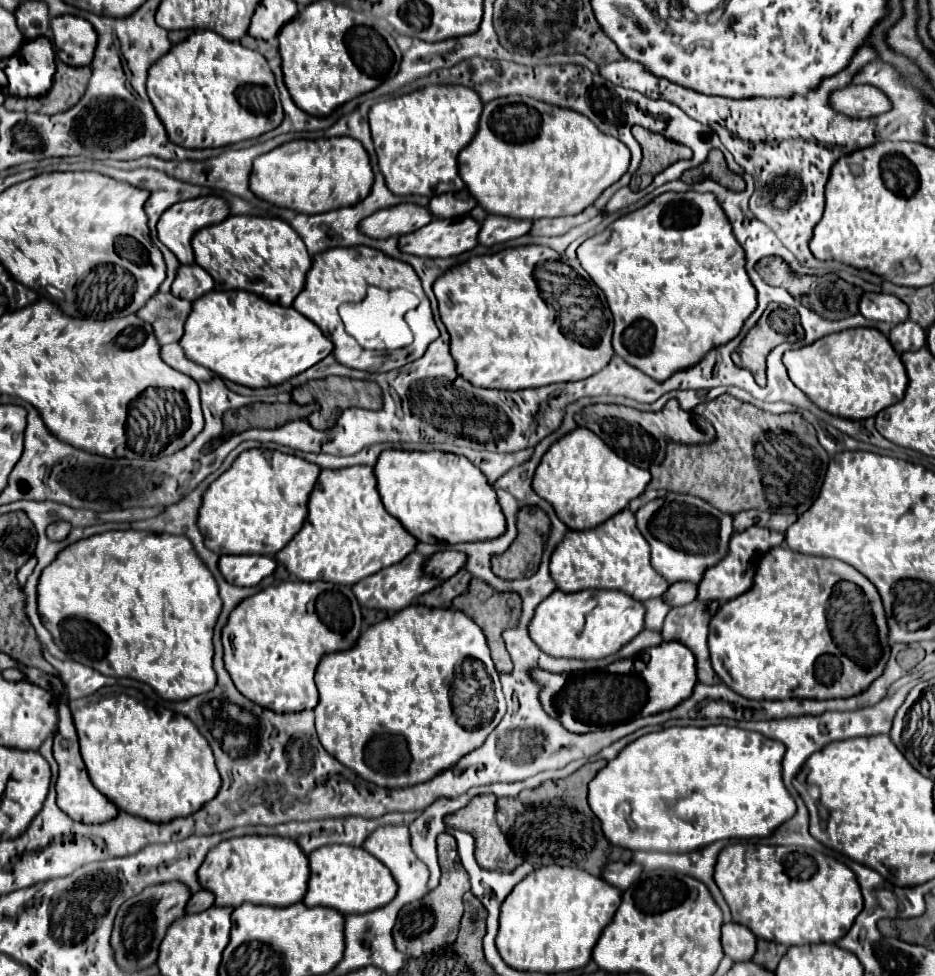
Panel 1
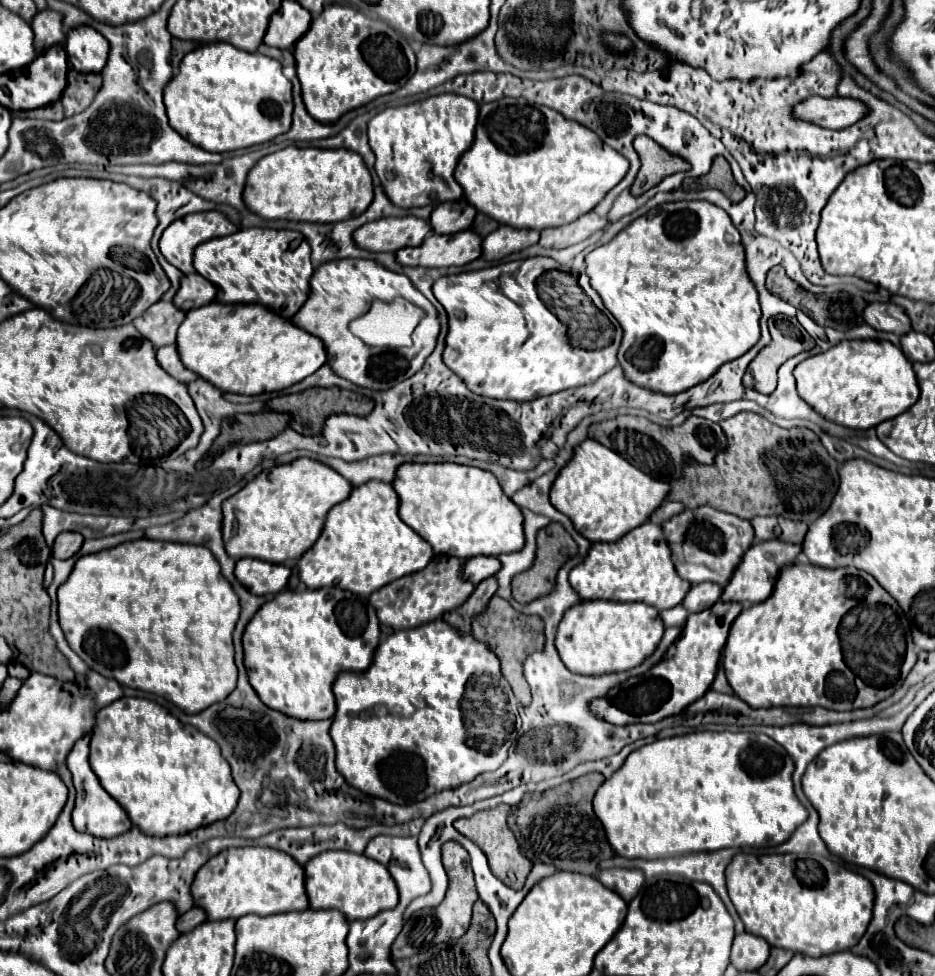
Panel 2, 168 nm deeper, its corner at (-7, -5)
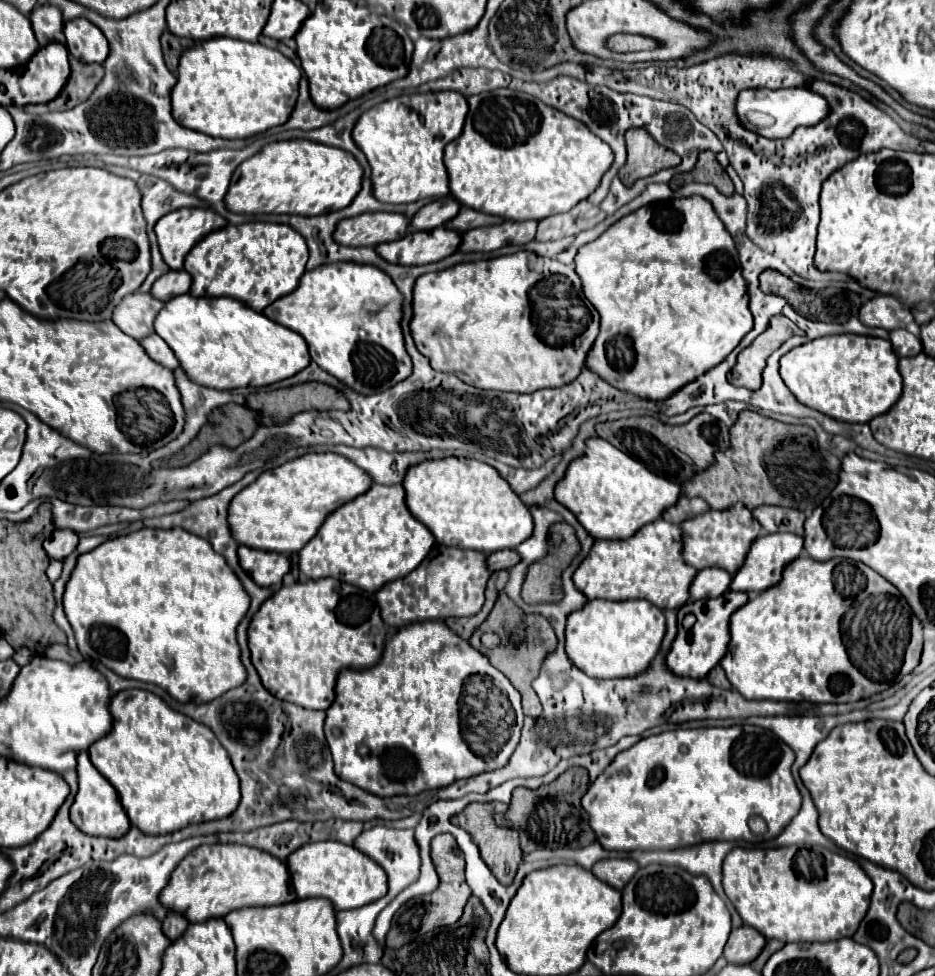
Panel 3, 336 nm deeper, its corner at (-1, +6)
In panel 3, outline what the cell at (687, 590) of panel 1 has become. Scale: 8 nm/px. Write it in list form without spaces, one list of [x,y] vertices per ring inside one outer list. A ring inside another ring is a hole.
[[[704,568],[696,574],[696,578],[690,584],[690,600],[704,600],[720,596],[728,590],[732,576],[724,572],[722,568]]]

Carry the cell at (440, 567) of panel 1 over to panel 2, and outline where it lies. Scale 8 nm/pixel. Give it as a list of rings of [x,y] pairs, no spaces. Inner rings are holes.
[[[480,555],[480,557],[466,559],[462,573],[464,573],[464,579],[468,579],[472,583],[480,583],[488,577],[494,577],[500,571],[500,567],[502,567],[502,563],[498,561],[498,557]]]

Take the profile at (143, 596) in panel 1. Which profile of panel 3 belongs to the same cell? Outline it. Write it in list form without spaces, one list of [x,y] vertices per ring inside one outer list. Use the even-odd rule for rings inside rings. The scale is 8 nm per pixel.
[[[142,528],[138,532],[108,540],[108,542],[100,544],[98,548],[94,548],[92,552],[80,554],[78,564],[72,570],[70,580],[66,582],[66,590],[64,590],[64,614],[74,630],[78,650],[86,660],[100,662],[122,678],[134,678],[134,680],[156,684],[156,686],[164,688],[178,702],[194,702],[194,704],[206,704],[206,702],[218,698],[222,692],[236,688],[238,684],[242,684],[242,680],[246,680],[246,670],[240,662],[240,648],[236,642],[236,626],[242,620],[242,616],[246,614],[248,604],[250,604],[250,598],[246,596],[240,580],[234,576],[234,572],[230,570],[226,560],[212,550],[210,542],[192,532],[180,530],[180,528],[170,528],[170,530]]]

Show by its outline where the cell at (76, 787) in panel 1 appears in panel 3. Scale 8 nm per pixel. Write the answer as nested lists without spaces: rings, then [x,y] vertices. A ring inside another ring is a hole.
[[[88,752],[78,754],[78,794],[74,798],[74,804],[70,806],[70,820],[86,834],[92,836],[108,836],[108,838],[118,838],[130,828],[130,820],[120,804],[118,792],[114,792],[112,784],[104,780],[104,776],[98,774],[98,770],[92,766]]]

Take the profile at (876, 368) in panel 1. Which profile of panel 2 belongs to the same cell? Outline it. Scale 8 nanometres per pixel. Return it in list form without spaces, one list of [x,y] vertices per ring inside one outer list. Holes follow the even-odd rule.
[[[842,341],[826,353],[808,357],[794,369],[800,397],[824,419],[850,429],[870,429],[888,421],[918,401],[912,363],[890,341]]]

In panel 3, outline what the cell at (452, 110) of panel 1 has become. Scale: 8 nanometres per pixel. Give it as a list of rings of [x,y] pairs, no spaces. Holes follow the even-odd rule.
[[[450,90],[402,94],[366,110],[358,118],[352,138],[370,162],[374,196],[388,204],[448,196],[448,174],[442,162],[444,146],[462,132],[466,114],[466,96]]]

